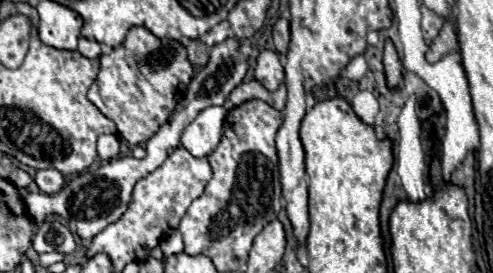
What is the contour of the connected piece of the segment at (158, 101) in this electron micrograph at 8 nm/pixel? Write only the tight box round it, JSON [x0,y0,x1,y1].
[88,27,194,145]

